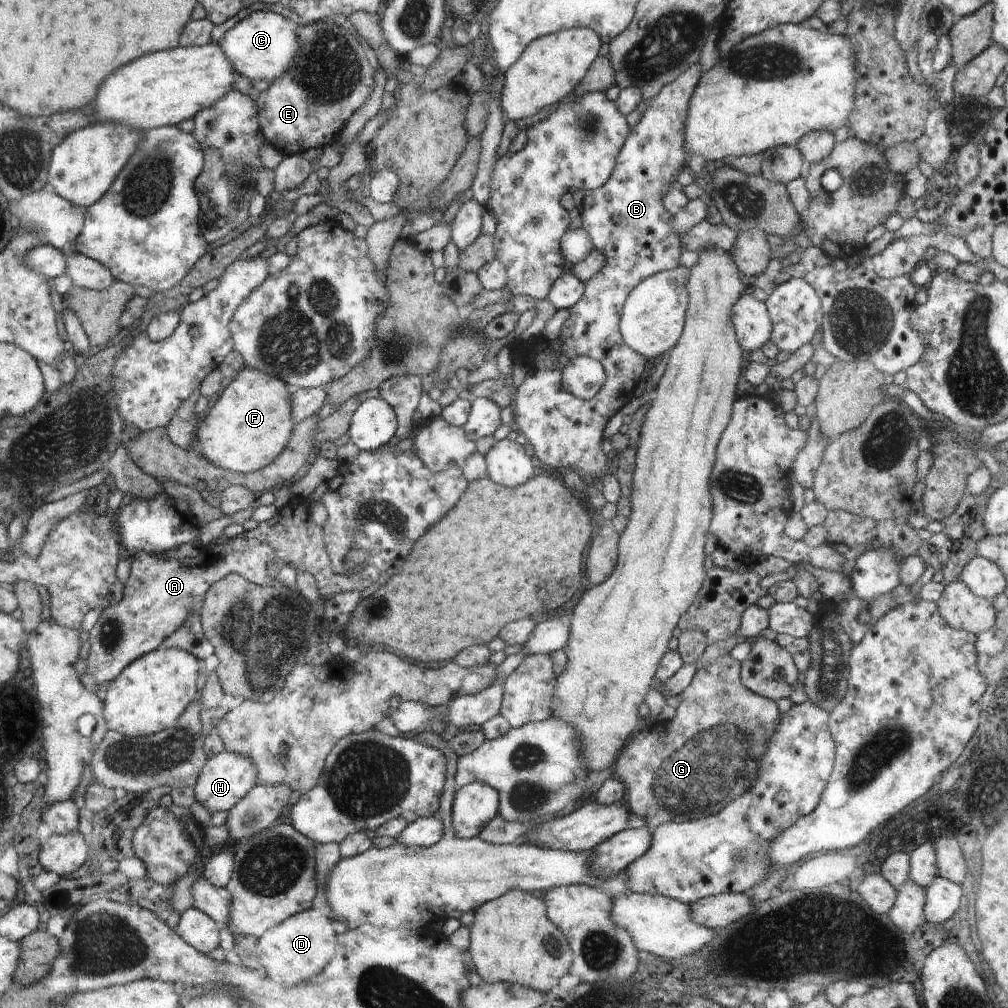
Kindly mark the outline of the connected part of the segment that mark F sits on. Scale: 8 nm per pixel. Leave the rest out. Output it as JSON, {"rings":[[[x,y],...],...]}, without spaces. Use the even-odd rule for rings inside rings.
{"rings":[[[246,367],[225,387],[216,405],[200,422],[195,447],[216,467],[234,473],[260,471],[276,460],[292,436],[294,422],[286,383]]]}

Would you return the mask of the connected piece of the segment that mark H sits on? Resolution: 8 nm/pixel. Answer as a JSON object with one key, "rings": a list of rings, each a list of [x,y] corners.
{"rings":[[[222,750],[207,760],[194,788],[196,801],[212,812],[230,812],[259,782],[259,768],[252,756]]]}

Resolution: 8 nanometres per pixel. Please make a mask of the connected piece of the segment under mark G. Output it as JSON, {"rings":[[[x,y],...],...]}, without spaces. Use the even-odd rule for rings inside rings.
{"rings":[[[730,655],[713,662],[704,662],[692,683],[680,695],[673,720],[642,725],[636,738],[627,745],[616,762],[620,781],[628,788],[626,806],[638,817],[647,818],[651,832],[664,823],[681,823],[720,812],[734,798],[742,796],[756,779],[760,760],[768,750],[768,740],[779,724],[779,709],[775,701],[750,692],[741,682],[741,662]]]}

